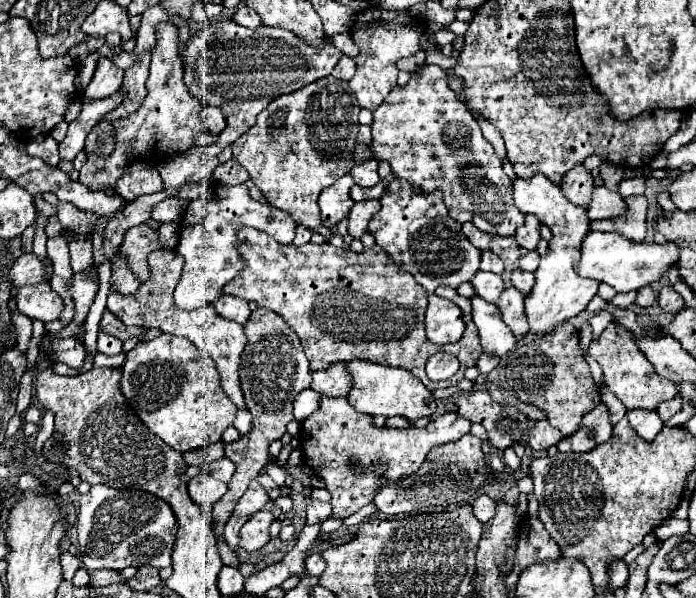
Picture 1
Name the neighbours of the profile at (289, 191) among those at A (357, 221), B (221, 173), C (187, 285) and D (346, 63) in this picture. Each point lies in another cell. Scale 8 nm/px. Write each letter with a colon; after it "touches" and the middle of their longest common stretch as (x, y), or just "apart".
A: apart
B: touches (241, 165)
C: touches (283, 211)
D: touches (339, 77)

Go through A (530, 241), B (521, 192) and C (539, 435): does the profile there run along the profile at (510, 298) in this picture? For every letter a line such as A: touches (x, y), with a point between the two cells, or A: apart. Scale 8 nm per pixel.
A: apart
B: touches (524, 313)
C: apart

